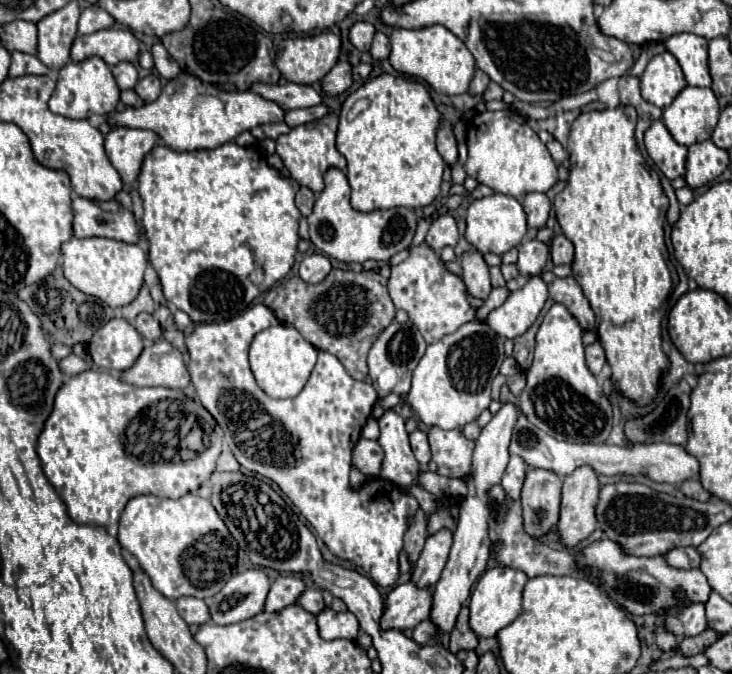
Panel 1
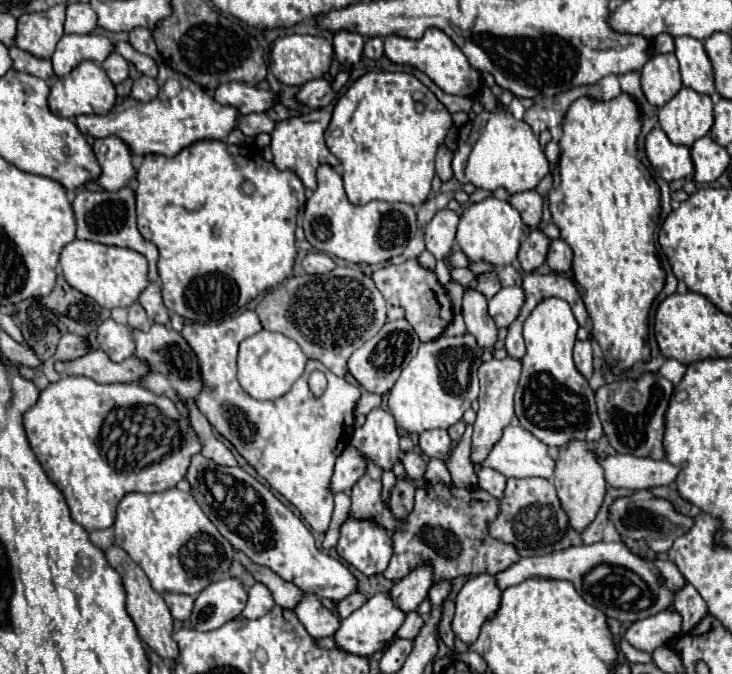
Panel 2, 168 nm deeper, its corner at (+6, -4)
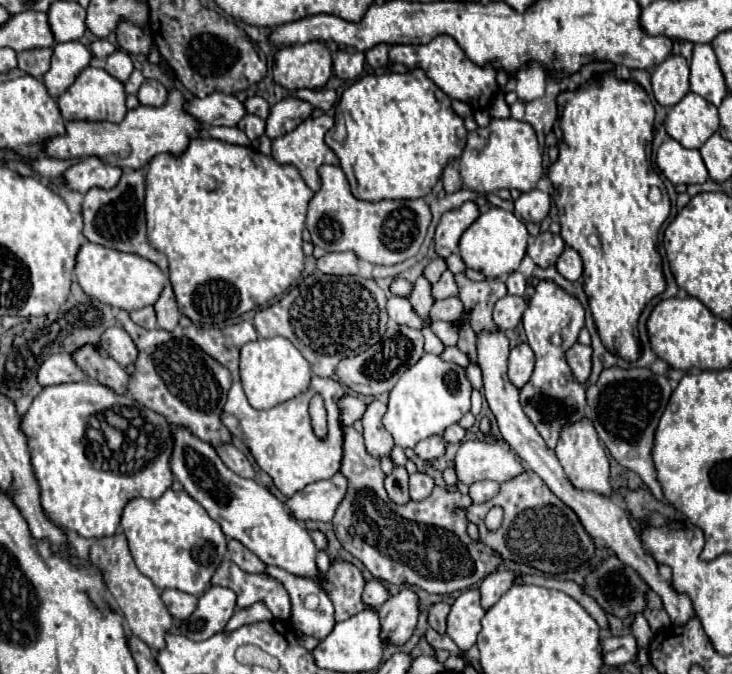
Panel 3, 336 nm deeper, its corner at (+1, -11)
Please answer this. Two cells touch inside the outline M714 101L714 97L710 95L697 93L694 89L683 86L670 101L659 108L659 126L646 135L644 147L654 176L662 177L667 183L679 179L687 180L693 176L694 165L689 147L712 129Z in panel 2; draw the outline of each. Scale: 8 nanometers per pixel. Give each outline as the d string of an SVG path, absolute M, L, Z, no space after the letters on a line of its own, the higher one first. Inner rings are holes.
M683 86L659 108L659 127L674 145L690 147L709 134L714 124L714 97Z
M659 126L651 129L645 140L644 149L654 176L662 177L667 183L679 179L687 180L693 176L690 148L674 145Z

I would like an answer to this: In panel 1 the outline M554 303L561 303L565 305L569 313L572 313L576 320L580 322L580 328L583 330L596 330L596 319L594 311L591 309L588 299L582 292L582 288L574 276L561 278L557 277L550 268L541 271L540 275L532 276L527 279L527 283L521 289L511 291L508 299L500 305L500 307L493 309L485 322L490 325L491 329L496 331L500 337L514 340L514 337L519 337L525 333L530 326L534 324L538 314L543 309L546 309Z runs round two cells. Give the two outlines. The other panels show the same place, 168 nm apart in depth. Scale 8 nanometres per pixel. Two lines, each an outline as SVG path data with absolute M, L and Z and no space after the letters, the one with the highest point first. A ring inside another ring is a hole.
M546 268L541 271L539 277L546 283L549 292L545 304L546 309L554 303L561 303L580 322L581 329L597 329L594 311L574 276L570 275L560 279L550 268Z
M539 275L527 279L521 289L511 291L508 299L493 309L485 322L500 337L514 340L534 324L548 300L546 283Z

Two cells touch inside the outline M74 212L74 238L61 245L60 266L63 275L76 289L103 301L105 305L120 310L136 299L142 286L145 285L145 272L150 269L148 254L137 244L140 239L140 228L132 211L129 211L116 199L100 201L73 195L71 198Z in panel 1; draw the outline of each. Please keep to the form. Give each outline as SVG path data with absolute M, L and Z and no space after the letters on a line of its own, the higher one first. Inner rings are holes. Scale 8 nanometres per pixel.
M73 195L71 204L74 237L106 237L130 244L139 242L141 231L134 214L116 199L100 201Z
M74 237L61 245L60 266L63 275L76 289L120 310L136 299L145 285L145 272L150 269L148 254L138 244L123 243L106 237Z

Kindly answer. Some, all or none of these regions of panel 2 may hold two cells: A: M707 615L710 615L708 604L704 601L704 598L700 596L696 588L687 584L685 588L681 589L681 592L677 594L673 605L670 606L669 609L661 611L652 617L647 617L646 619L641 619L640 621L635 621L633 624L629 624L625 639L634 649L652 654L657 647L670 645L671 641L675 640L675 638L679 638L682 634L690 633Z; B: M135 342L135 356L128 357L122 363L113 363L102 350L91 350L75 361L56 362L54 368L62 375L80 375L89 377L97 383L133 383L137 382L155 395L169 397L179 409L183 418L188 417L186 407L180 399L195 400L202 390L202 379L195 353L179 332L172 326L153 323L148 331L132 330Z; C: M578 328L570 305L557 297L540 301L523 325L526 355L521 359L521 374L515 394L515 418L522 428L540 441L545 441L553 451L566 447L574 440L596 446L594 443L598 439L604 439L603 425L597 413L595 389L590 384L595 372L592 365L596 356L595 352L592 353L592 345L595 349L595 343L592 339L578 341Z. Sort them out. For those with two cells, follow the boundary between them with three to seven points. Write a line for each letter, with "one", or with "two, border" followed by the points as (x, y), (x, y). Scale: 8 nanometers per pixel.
A: two, border (668, 609), (675, 610), (682, 618), (681, 631), (683, 633)
B: two, border (135, 356), (143, 358), (151, 366), (149, 373), (144, 378), (136, 381)
C: two, border (576, 339), (572, 349), (572, 359), (575, 367), (589, 381)

